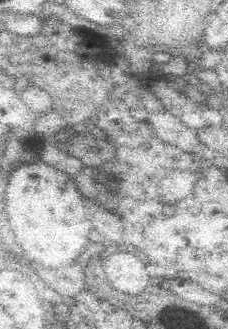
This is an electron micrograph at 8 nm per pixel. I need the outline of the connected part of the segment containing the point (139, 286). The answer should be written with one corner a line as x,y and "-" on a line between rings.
125,252
117,254
117,258
113,258
113,266
119,276
105,274
111,288
115,288
127,296
139,296
145,290
145,286
149,284
145,266
131,254
125,254

